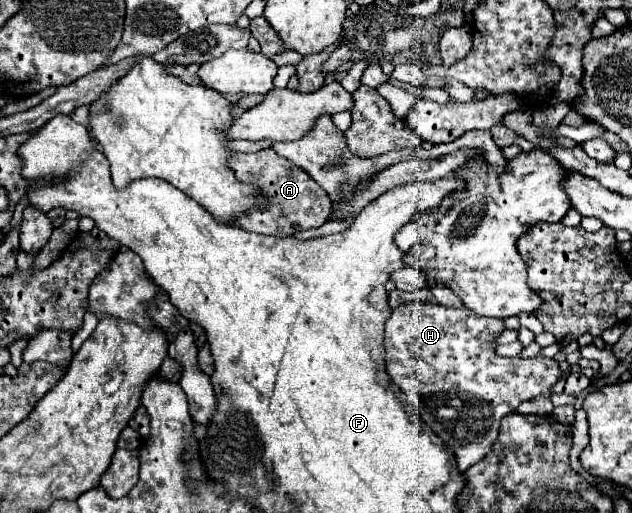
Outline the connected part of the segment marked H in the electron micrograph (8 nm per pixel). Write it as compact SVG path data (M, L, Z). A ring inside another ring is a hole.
M405 303L391 311L385 323L385 367L391 381L407 395L411 411L419 413L425 425L437 433L447 447L455 451L457 469L463 473L481 461L493 447L501 419L515 411L519 403L537 395L547 395L549 387L561 377L561 369L549 357L537 355L533 359L499 357L487 343L503 331L501 319L487 319L473 311L443 307L439 303Z

